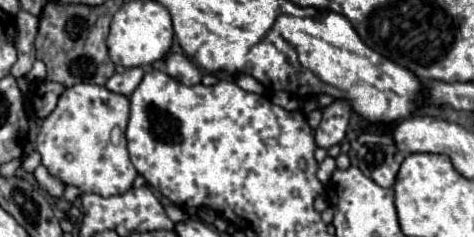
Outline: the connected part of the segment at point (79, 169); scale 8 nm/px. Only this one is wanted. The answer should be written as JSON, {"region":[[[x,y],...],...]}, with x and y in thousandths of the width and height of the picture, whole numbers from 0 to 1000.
{"region":[[[169,350],[143,367],[118,460],[84,519],[76,629],[89,654],[89,696],[118,738],[135,781],[156,781],[169,814],[207,814],[215,831],[266,814],[291,738],[274,688],[266,586],[253,612],[232,603],[241,536],[266,544],[266,443],[274,426],[262,401],[232,392],[224,367]]]}

